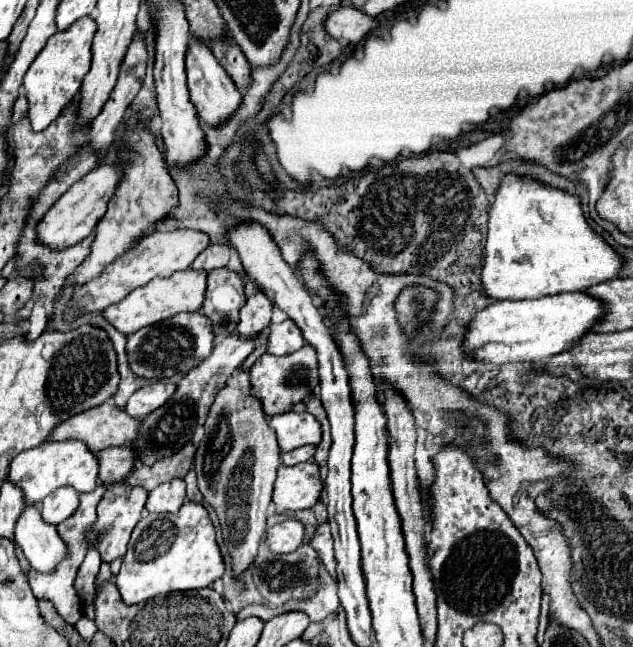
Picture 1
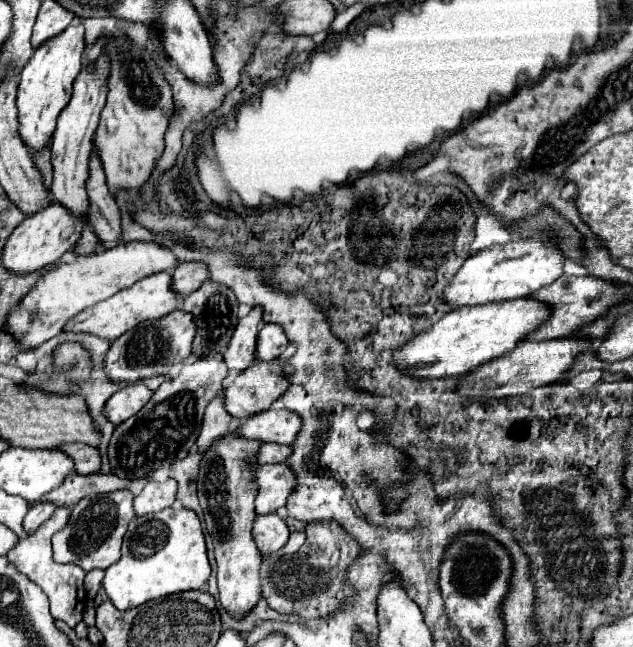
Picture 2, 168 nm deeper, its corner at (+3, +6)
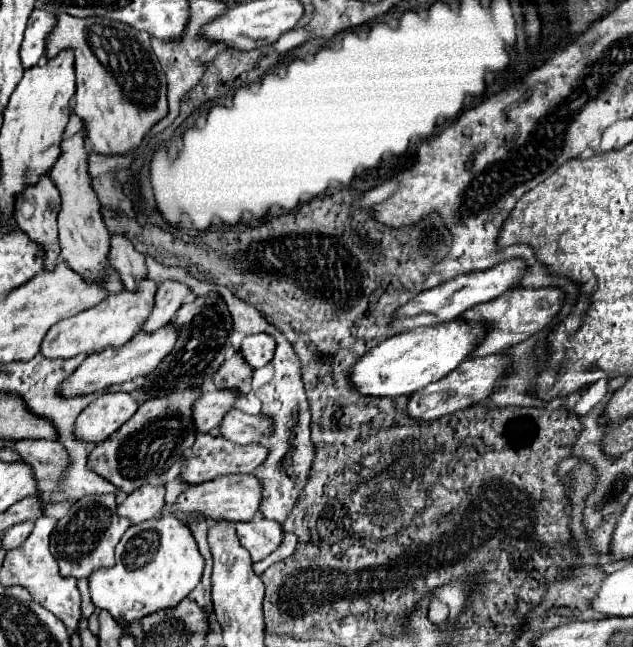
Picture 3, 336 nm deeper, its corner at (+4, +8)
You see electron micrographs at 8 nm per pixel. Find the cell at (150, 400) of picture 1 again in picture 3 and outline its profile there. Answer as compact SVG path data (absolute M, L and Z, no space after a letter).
M103 392L77 418L75 432L93 444L103 442L121 428L139 408L139 402L127 392Z

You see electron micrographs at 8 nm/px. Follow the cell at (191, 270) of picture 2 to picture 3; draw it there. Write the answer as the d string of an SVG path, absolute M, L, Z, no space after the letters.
M165 280L159 284L157 296L155 296L155 308L149 314L147 322L143 324L145 330L157 330L159 326L165 326L173 320L175 312L191 296L191 288L177 280Z

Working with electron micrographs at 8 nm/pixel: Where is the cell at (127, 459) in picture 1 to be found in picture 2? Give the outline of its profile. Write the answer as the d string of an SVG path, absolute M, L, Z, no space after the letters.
M62 444L56 446L54 450L60 450L76 462L76 472L78 474L96 474L100 470L100 454L94 446L86 444Z

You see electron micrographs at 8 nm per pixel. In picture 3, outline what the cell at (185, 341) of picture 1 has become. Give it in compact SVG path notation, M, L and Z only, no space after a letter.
M169 322L169 324L165 324L163 328L159 328L155 332L145 332L145 330L137 332L121 348L105 348L103 352L89 354L87 360L63 382L61 394L81 396L81 394L105 390L105 388L109 388L113 384L123 384L127 380L135 380L139 376L147 376L151 370L155 370L159 366L159 362L167 354L171 354L177 338L179 338L179 328L173 322Z

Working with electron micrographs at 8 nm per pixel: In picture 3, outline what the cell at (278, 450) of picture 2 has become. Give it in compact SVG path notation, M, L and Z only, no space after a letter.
M215 432L199 434L195 444L191 446L191 450L193 450L193 456L187 458L187 464L181 470L181 480L185 480L187 484L201 484L201 482L207 482L211 478L225 476L225 474L251 474L259 466L263 466L263 462L267 460L267 448L265 446L261 446L261 444L239 446L235 442L225 440L223 436L219 436Z

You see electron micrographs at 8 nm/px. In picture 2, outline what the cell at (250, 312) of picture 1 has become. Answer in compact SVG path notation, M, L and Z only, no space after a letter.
M252 308L246 318L240 318L236 332L224 352L224 362L230 372L242 372L250 368L256 360L256 336L262 326L262 310Z

